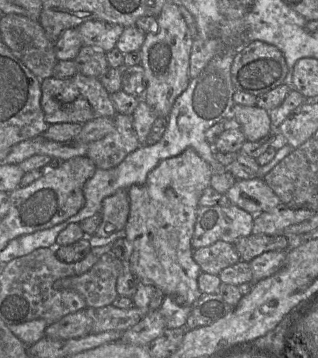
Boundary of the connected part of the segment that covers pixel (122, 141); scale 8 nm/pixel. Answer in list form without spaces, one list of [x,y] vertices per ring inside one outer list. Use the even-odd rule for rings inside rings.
[[[116,114],[114,122],[115,128],[111,133],[88,144],[86,157],[94,162],[96,168],[114,168],[140,146],[132,116]]]

